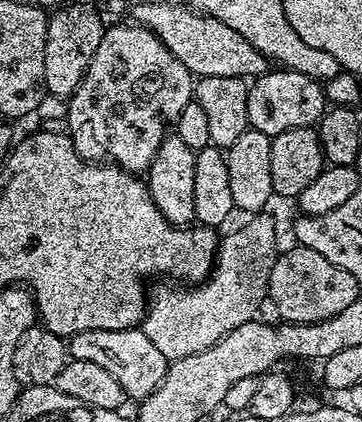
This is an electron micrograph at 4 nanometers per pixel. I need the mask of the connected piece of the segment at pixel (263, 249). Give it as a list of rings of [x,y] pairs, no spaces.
[[[274,196],[267,211],[262,211],[252,218],[253,221],[246,229],[237,233],[237,238],[230,245],[222,244],[215,268],[204,281],[190,284],[188,287],[173,287],[177,289],[161,289],[152,294],[143,318],[143,328],[147,339],[163,351],[163,355],[170,359],[195,355],[199,351],[207,351],[215,347],[221,339],[227,336],[235,327],[243,327],[243,323],[254,320],[258,316],[257,308],[267,297],[269,276],[275,267],[279,254],[291,251],[295,244],[293,235],[293,221],[289,212],[295,209],[294,202],[287,197]]]

